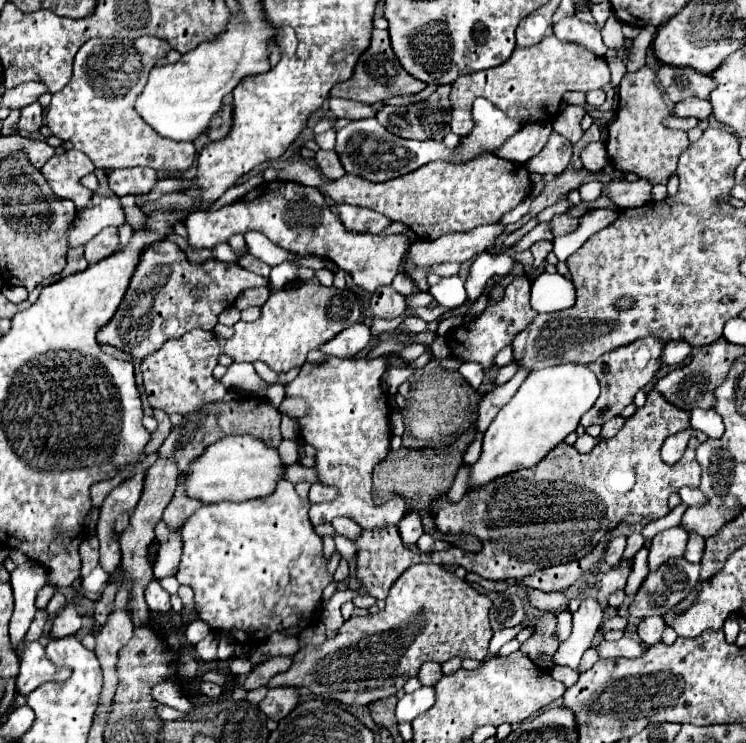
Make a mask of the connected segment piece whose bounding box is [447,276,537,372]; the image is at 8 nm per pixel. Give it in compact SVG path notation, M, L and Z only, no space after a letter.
M519 276L505 288L505 296L499 302L495 302L493 306L487 306L485 312L477 320L465 322L463 326L451 330L447 334L447 340L451 344L453 356L457 356L463 362L479 362L483 366L483 370L489 372L489 368L493 366L495 354L501 348L509 346L513 342L513 338L521 330L525 330L531 324L531 320L535 320L537 312L529 304L529 292L531 292L531 280L525 276Z

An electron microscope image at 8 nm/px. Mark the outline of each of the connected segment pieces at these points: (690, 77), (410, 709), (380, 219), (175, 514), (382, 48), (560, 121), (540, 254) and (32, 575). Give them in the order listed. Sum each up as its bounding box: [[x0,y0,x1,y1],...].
[[659,66,715,102],[395,686,435,722],[337,204,391,234],[163,488,203,530],[331,28,427,104],[552,105,586,144],[529,240,551,268],[9,562,47,648]]

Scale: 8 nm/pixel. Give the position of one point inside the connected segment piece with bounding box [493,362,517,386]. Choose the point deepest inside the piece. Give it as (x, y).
(507, 372)

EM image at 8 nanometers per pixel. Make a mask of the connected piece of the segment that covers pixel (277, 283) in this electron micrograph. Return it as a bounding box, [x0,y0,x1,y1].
[271,264,297,290]

